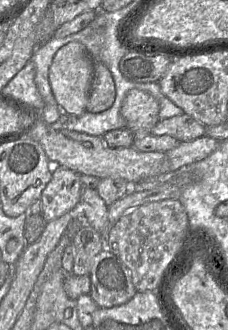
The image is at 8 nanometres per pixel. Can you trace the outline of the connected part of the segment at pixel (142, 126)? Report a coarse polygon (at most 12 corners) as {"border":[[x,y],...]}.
{"border":[[130,90],[120,113],[136,137],[151,133],[159,120],[159,102]]}

